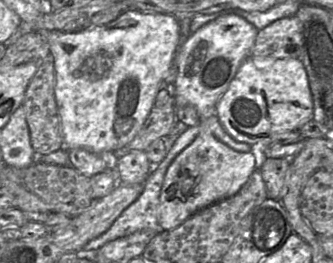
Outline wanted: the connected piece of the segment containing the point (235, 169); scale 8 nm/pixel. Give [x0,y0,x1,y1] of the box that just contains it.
[159,129,256,231]

